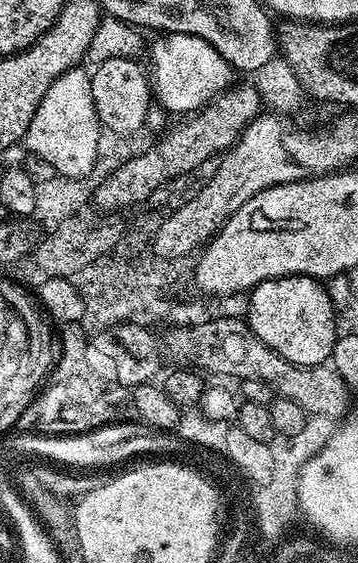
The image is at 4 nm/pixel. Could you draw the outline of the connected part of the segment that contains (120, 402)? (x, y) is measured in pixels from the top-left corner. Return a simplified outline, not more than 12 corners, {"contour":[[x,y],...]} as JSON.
{"contour":[[81,326],[17,421],[85,433],[125,418],[129,390],[90,363]]}

